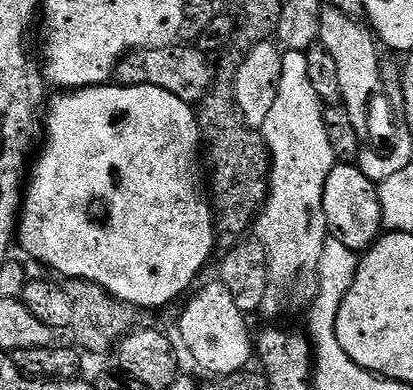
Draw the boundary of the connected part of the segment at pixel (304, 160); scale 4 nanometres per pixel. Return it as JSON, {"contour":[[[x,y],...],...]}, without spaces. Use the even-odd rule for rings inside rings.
{"contour":[[[290,50],[282,55],[283,66],[280,70],[277,95],[273,101],[276,112],[264,115],[261,122],[261,133],[269,148],[270,157],[276,160],[275,170],[281,176],[275,176],[275,184],[279,190],[285,186],[291,192],[301,192],[301,200],[315,202],[317,186],[323,186],[327,174],[337,165],[337,155],[330,144],[329,130],[323,122],[322,93],[311,92],[307,84],[307,71],[311,69],[311,60],[304,51]],[[293,156],[293,160],[283,160]]]}

